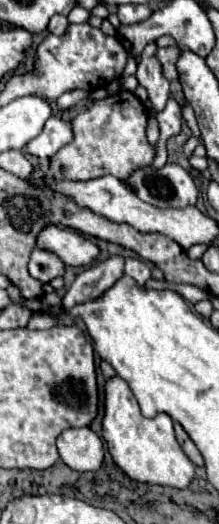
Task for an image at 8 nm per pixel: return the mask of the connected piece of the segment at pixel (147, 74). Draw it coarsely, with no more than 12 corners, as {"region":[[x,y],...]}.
{"region":[[148,44],[136,70],[148,90],[150,116],[164,110],[170,88]]}

